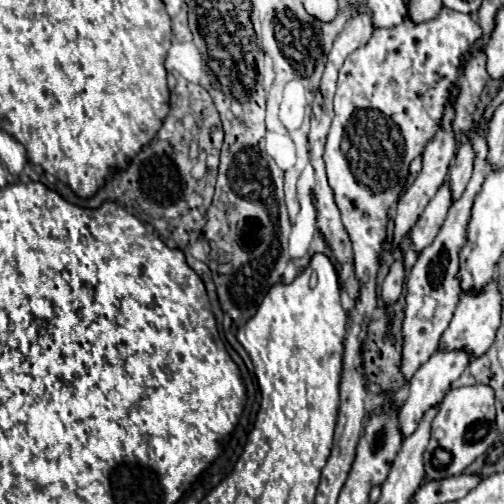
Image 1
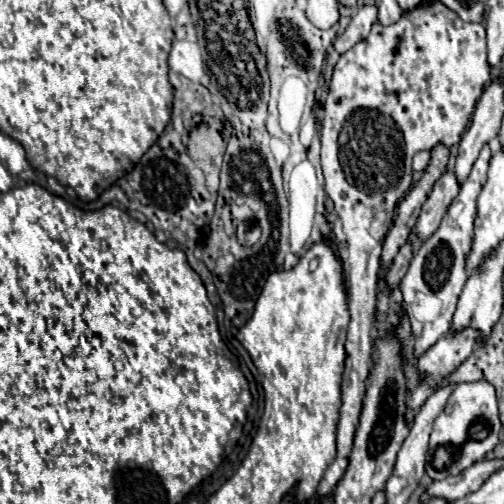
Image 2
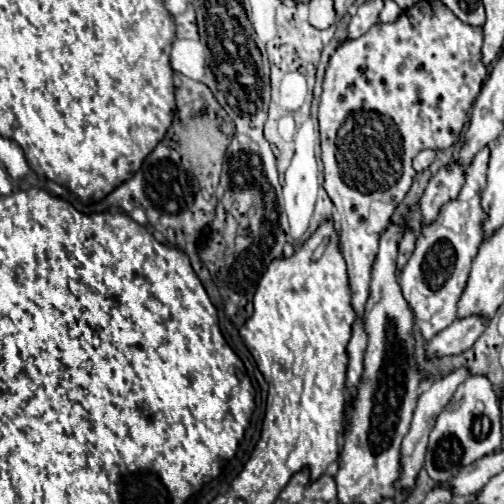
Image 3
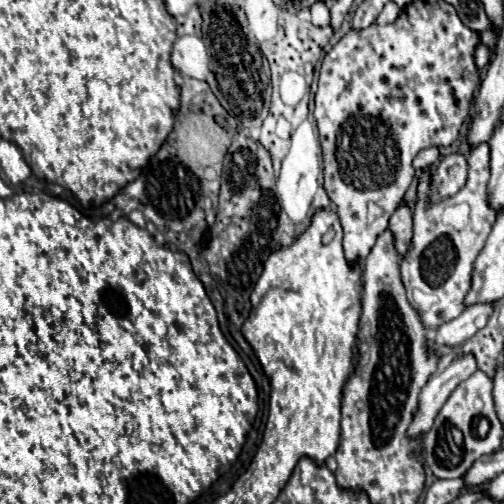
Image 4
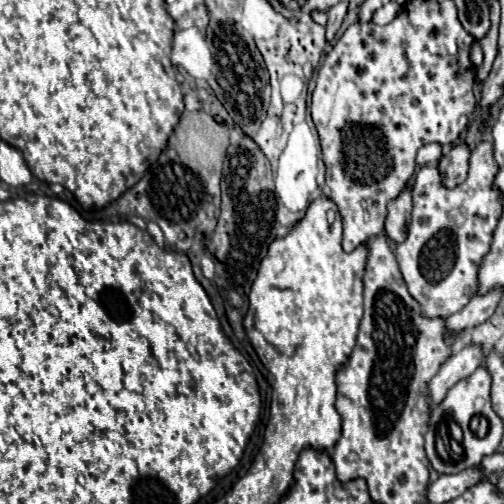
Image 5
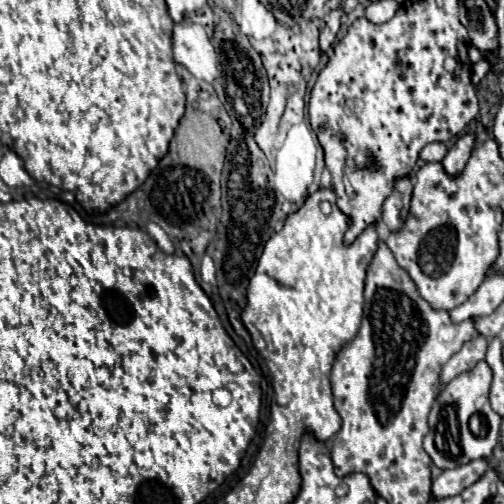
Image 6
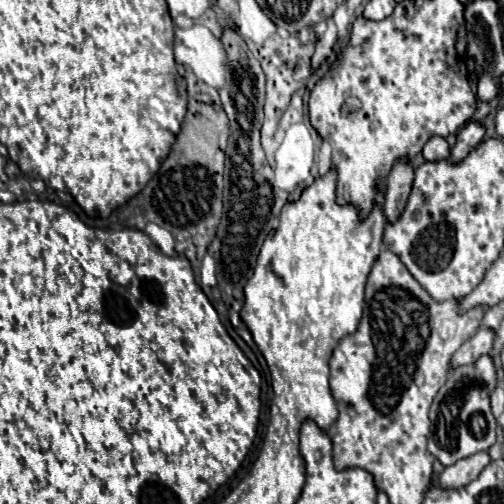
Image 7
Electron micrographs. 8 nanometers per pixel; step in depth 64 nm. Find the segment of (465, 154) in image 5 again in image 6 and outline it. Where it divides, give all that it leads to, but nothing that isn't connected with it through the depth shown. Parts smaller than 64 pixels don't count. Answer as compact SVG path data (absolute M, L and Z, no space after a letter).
M466 134L466 136L458 138L458 142L448 150L448 154L442 160L442 166L444 166L446 174L460 176L464 172L468 156L472 152L472 146L474 146L474 134Z

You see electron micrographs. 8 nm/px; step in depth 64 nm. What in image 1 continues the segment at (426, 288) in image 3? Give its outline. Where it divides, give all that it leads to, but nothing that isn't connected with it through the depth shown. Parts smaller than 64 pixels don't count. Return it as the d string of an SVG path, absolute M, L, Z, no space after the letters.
M466 130L464 136L466 140L472 140L472 146L476 148L476 160L474 160L474 174L472 180L464 192L464 196L452 204L448 218L444 222L444 226L440 228L436 240L432 246L428 246L420 258L416 260L412 274L408 276L408 296L406 296L406 310L404 310L404 322L402 322L402 338L404 338L404 346L402 346L402 362L400 362L400 374L404 376L406 382L412 380L414 372L428 362L428 358L432 356L432 352L436 352L438 348L438 340L442 336L442 332L448 328L448 322L454 314L454 308L458 304L458 282L454 280L454 274L458 272L458 252L466 240L466 222L470 216L470 208L472 208L472 200L478 194L486 174L488 174L488 162L486 162L486 154L488 154L488 144L484 136L472 136L474 130Z

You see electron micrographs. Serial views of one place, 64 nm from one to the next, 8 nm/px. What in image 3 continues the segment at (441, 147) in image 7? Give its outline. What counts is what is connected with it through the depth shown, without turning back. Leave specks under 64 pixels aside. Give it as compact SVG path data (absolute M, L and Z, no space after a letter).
M422 150L416 158L414 158L414 170L420 172L420 170L426 170L436 158L436 152L434 150Z

